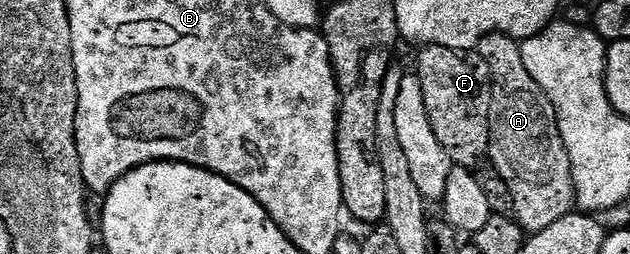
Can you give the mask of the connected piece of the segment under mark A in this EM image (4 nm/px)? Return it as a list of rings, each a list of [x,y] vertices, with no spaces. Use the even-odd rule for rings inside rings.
[[[485,34],[479,40],[476,49],[484,64],[488,64],[492,87],[488,162],[504,180],[504,184],[508,184],[508,192],[512,192],[513,217],[527,235],[533,236],[544,228],[552,228],[556,220],[571,214],[576,206],[570,157],[560,136],[556,108],[552,100],[548,100],[540,84],[536,84],[532,76],[528,76],[528,68],[524,68],[524,56],[519,39],[510,38],[506,34]]]

